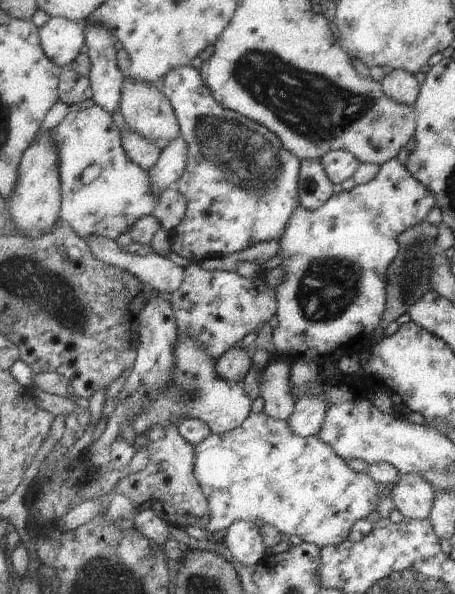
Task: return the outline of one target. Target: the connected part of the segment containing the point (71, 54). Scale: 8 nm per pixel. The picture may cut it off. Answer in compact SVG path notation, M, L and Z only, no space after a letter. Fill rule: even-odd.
M52 17L39 32L43 52L61 68L70 67L86 45L85 27L67 18Z

